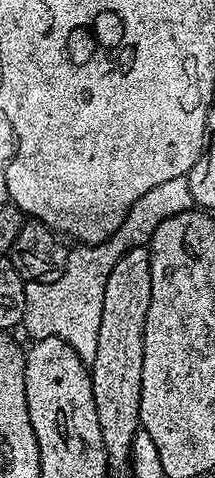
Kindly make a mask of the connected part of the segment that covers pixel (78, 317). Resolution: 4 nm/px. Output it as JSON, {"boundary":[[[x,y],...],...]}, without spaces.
{"boundary":[[[185,175],[172,177],[172,181],[163,181],[156,189],[148,189],[132,209],[128,209],[128,217],[104,241],[89,245],[71,246],[66,253],[66,268],[56,281],[51,283],[25,284],[26,304],[22,314],[21,326],[26,327],[31,340],[44,337],[63,339],[72,345],[82,362],[93,364],[96,357],[96,345],[100,338],[100,313],[104,313],[104,285],[108,285],[108,273],[124,253],[133,247],[146,247],[156,233],[160,221],[168,221],[168,217],[176,217],[180,213],[191,210],[195,206],[190,188],[190,180]]]}

